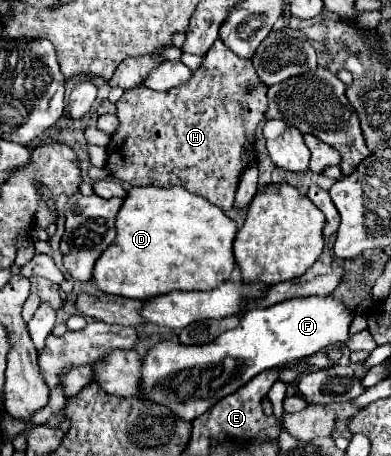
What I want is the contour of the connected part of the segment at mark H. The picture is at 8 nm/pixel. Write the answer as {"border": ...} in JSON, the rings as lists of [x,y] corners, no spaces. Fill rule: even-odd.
{"border":[[[215,41],[205,53],[203,63],[193,77],[169,91],[151,91],[147,87],[135,87],[121,95],[115,103],[119,127],[113,137],[113,149],[119,151],[121,159],[111,157],[107,151],[105,169],[111,177],[129,185],[155,185],[155,187],[185,187],[191,193],[205,197],[209,203],[223,211],[233,207],[237,183],[243,171],[259,161],[259,151],[255,149],[255,129],[267,113],[267,85],[255,73],[251,59],[241,59],[233,55],[221,41]]]}

